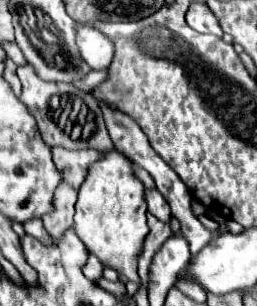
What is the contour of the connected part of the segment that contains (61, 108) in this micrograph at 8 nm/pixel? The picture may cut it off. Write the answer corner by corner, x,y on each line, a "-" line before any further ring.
31,63
21,65
17,69
17,75
19,75
21,83
23,83
21,101
29,107
31,115
37,119
41,137
49,147
55,147
55,145
73,147
73,149
93,147
93,149
97,149
101,153
113,149
107,127
103,123
101,109
99,109
97,101
91,97
89,91
83,91
83,89
75,87
73,83
45,81
35,73

